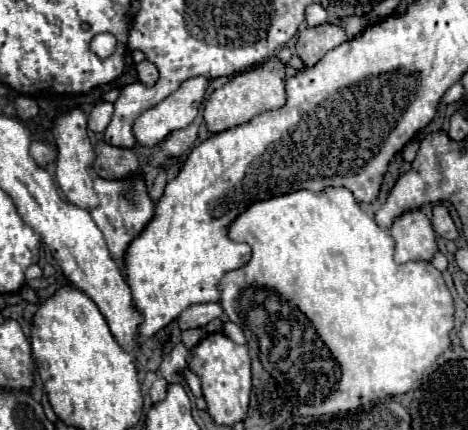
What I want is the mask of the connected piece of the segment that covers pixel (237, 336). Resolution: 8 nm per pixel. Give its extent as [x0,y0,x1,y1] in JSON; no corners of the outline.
[224,321,246,345]

